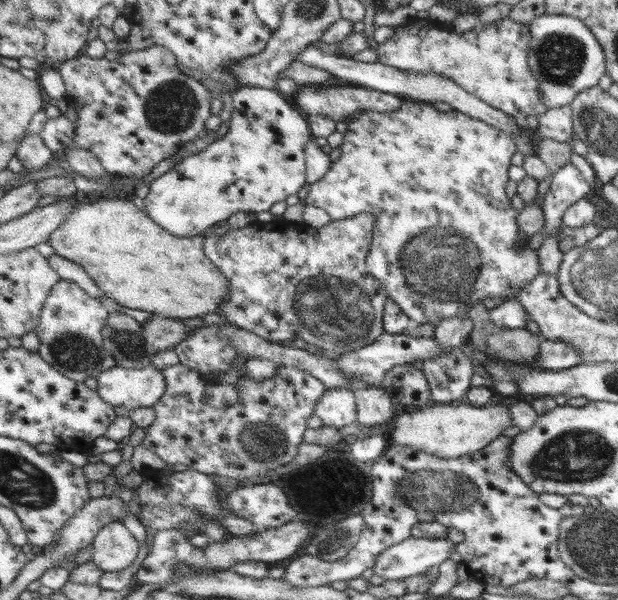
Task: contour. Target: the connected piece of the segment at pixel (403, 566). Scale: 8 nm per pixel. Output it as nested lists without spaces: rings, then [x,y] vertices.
[[[417,538],[391,546],[379,556],[374,567],[377,575],[386,580],[404,580],[426,574],[432,567],[440,566],[458,551],[458,544],[450,538]]]

